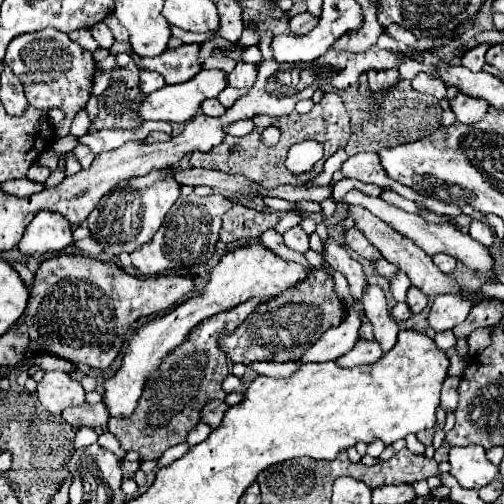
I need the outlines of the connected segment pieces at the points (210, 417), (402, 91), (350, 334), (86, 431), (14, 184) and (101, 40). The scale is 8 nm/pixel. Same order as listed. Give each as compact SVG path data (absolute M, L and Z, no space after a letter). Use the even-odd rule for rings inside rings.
M224 399L209 401L202 409L202 421L212 425L212 427L218 427L222 423L222 419L224 419L224 415L229 407Z
M358 81L356 85L352 85L344 91L338 91L338 95L342 97L342 101L348 109L350 123L352 123L352 137L350 137L350 143L346 145L348 157L362 153L362 151L376 153L378 149L384 149L384 147L412 143L412 141L418 141L418 139L434 133L440 127L440 115L442 115L440 101L432 95L414 91L410 81L402 81L394 89L390 89L390 97L386 95L386 99L382 99L382 107L378 107L378 113L374 117L372 117L372 113L366 113L366 105L372 99L366 81Z
M350 309L338 327L326 331L314 343L314 347L304 351L300 361L302 363L322 363L322 361L334 361L342 357L346 351L350 351L350 347L354 347L358 339L360 323L362 323L362 315Z
M80 427L78 433L76 433L76 441L74 441L74 447L86 447L86 445L92 445L98 441L98 433L90 427Z
M12 179L8 183L2 183L2 189L10 195L18 195L18 197L26 197L26 195L32 195L36 191L42 191L44 185L42 183L32 183L30 179Z
M98 23L98 25L94 25L90 31L92 31L92 37L98 41L98 45L100 45L100 47L110 49L110 47L114 45L112 31L108 29L108 25L106 25L106 23Z

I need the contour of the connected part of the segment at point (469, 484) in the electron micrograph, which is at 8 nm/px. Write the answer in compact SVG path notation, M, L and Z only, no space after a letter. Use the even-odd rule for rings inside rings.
M450 447L450 475L466 489L480 489L498 477L498 467L486 459L484 447Z

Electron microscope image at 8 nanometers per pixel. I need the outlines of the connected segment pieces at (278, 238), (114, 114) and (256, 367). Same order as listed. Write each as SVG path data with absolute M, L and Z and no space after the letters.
M268 229L260 241L264 243L264 247L270 247L270 251L274 251L276 255L282 255L282 259L290 259L290 261L296 261L296 263L306 263L306 267L312 267L304 255L296 253L296 251L290 251L284 241L282 241L282 235L276 231L276 229Z
M130 61L126 67L114 67L110 75L110 85L102 93L100 113L96 117L96 125L92 133L100 127L108 129L136 129L140 123L134 123L134 103L144 99L138 83L138 67Z
M294 361L294 363L250 363L250 369L252 371L256 371L258 375L268 375L268 377L288 377L292 371L296 371L298 369L298 365L302 365L302 363L298 363L298 361Z

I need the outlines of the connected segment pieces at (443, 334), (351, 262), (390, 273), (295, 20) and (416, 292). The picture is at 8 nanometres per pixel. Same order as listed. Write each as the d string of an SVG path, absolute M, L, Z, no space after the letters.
M446 329L446 331L440 331L440 333L436 333L434 341L436 341L436 345L438 345L440 349L444 349L444 351L456 345L456 337L454 337L454 333L452 333L450 329Z
M328 237L324 243L324 259L332 269L340 271L348 279L352 297L360 299L362 291L366 287L366 277L364 277L362 265L350 255L350 251L346 247L342 247L336 239Z
M378 259L378 261L374 261L374 269L376 269L382 277L386 277L388 281L392 281L394 275L396 275L396 267L394 267L392 263L388 263L386 259Z
M308 11L306 13L300 13L300 15L296 15L296 17L292 17L290 19L290 29L296 33L296 35L302 35L302 33L308 33L308 31L312 31L316 25L318 25L318 17L314 17L314 15L310 15Z
M410 287L408 289L408 305L412 309L412 313L422 313L428 305L428 297L418 289L418 287Z

